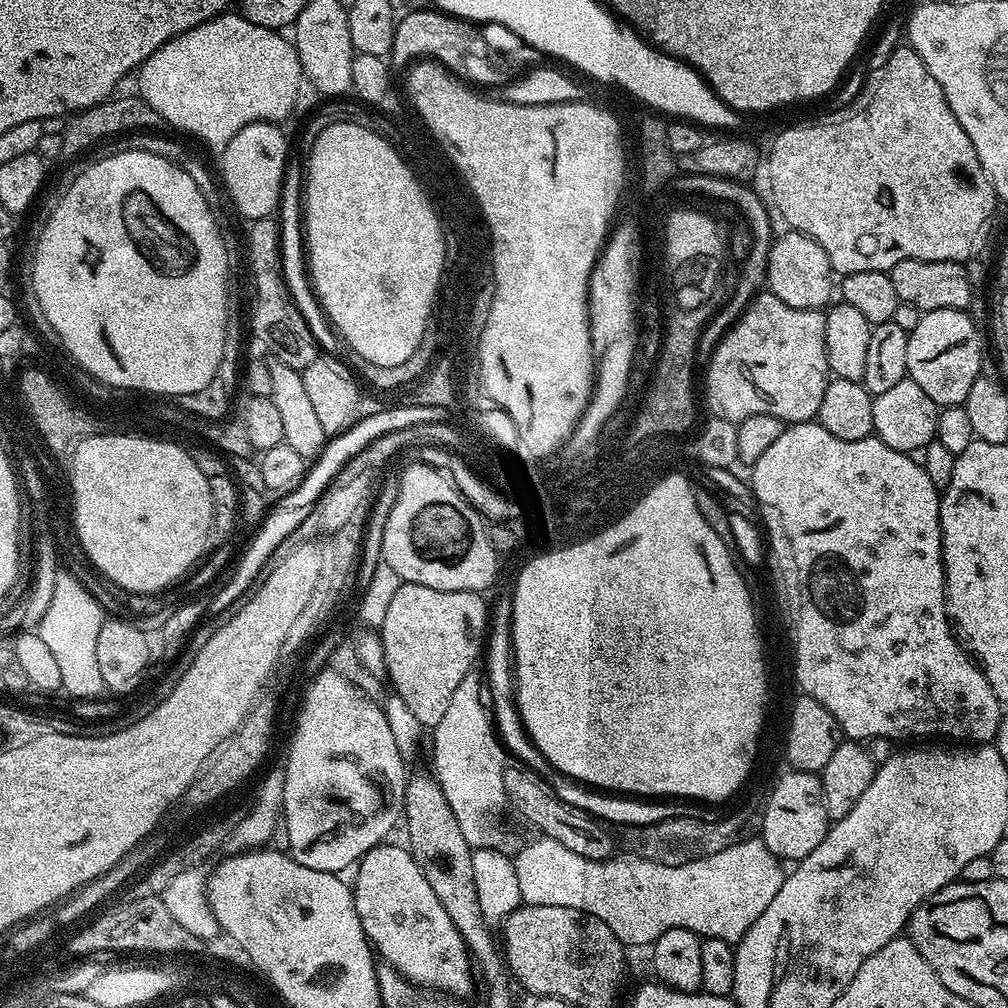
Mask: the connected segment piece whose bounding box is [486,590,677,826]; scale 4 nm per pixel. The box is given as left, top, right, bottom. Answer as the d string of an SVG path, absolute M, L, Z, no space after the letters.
M505 590L490 608L490 631L486 636L486 660L488 656L488 668L486 667L488 689L492 692L492 715L496 722L497 733L507 751L512 752L521 760L523 767L529 772L537 772L566 802L574 806L584 808L601 821L613 820L613 825L621 824L653 824L659 820L665 820L667 816L677 816L676 808L641 807L640 804L617 803L616 800L596 799L596 796L585 795L574 787L572 777L565 776L557 770L544 755L536 749L532 739L524 731L524 723L520 721L520 710L516 706L514 695L514 653L512 650L512 593Z

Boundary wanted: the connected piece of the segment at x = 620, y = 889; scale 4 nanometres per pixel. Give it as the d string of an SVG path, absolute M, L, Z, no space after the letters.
M547 838L535 839L526 846L524 844L516 855L511 857L523 903L538 906L570 906L574 910L594 914L594 918L602 918L602 922L610 926L612 933L625 946L651 945L662 933L671 928L685 928L701 938L709 936L712 940L739 942L746 934L746 930L750 930L750 926L758 922L762 910L770 906L774 894L782 890L782 882L786 875L785 865L776 859L776 855L760 838L740 839L726 850L716 850L714 854L682 866L650 862L635 854L616 854L607 860L591 860L582 858L582 854L574 854L574 850L566 850L562 842L554 842Z

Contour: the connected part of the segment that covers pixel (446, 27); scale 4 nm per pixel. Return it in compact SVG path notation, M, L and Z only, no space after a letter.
M412 12L409 16L401 15L396 25L394 46L390 53L393 65L411 65L421 58L431 58L456 74L472 71L480 51L484 48L484 40L475 32L469 21L461 20L447 12Z

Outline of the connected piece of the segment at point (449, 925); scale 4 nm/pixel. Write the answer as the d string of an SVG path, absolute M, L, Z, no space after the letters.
M391 842L377 844L364 856L360 857L356 872L356 884L352 897L356 903L356 913L368 943L378 953L379 959L387 967L393 968L402 974L405 980L418 988L431 990L436 994L443 994L448 998L465 998L472 992L472 976L474 980L474 965L464 944L462 934L454 930L454 922L442 910L442 902L430 890L430 882L422 874L418 862L412 857L407 847Z

